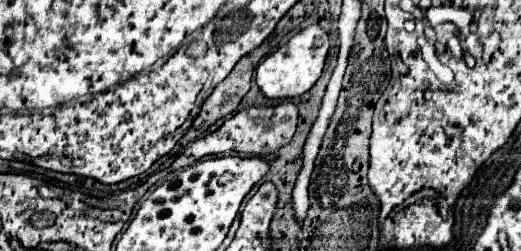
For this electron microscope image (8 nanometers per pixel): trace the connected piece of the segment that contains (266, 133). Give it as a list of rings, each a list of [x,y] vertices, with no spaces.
[[[284,102],[272,108],[246,108],[236,112],[230,120],[226,120],[216,132],[212,132],[206,138],[200,138],[196,142],[192,142],[182,156],[176,158],[174,168],[186,168],[190,164],[194,164],[196,160],[204,158],[204,156],[221,155],[230,150],[238,152],[252,151],[254,156],[266,156],[266,154],[274,154],[278,152],[282,146],[286,146],[294,132],[296,132],[296,120],[298,120],[298,108],[292,102]]]

